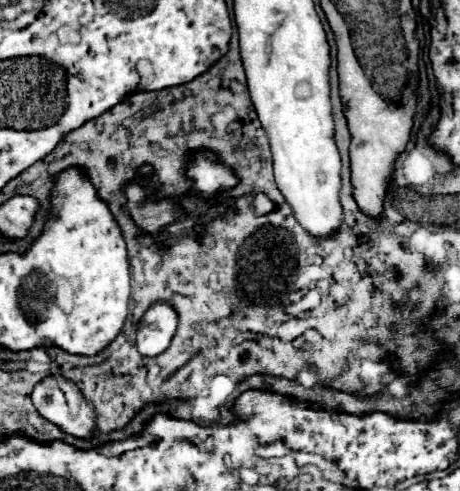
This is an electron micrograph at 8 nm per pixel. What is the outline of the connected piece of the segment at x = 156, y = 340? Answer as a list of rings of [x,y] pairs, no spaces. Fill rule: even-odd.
[[[153,304],[139,322],[137,328],[137,350],[143,356],[159,356],[167,350],[177,328],[177,314],[167,304]]]

